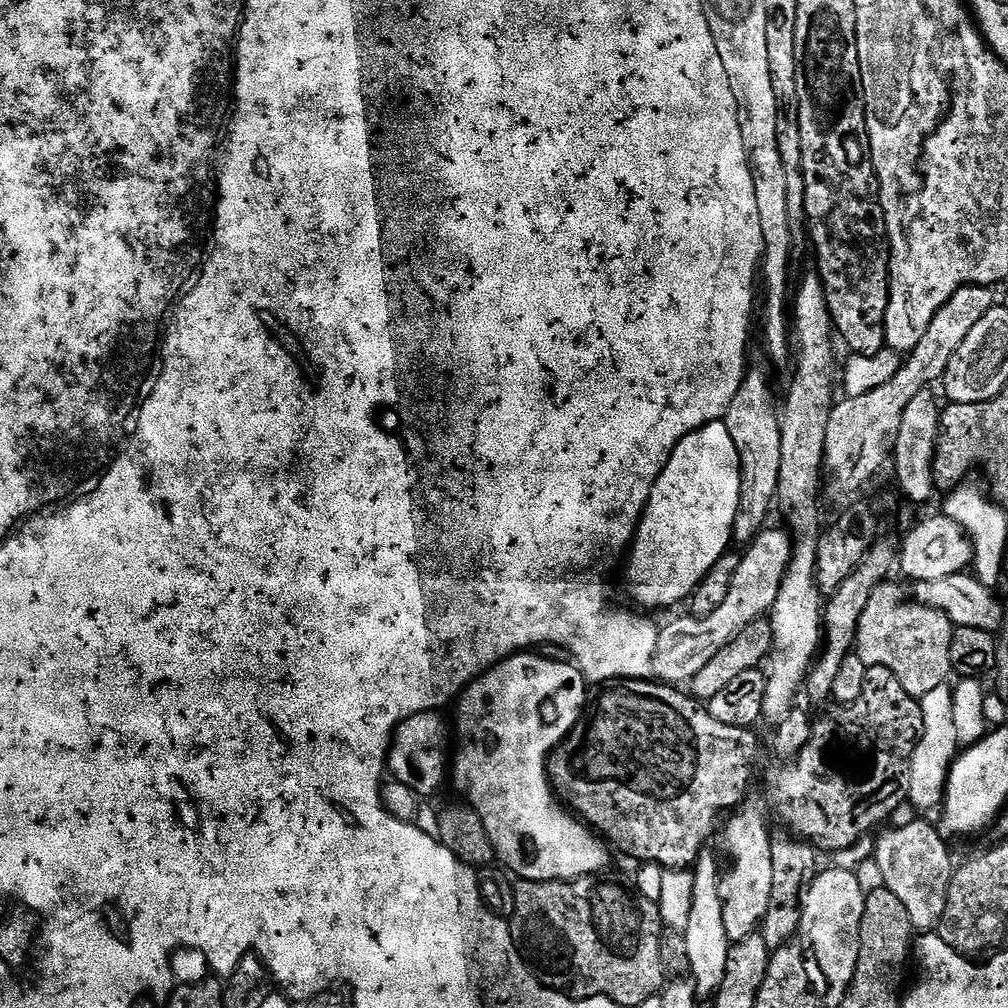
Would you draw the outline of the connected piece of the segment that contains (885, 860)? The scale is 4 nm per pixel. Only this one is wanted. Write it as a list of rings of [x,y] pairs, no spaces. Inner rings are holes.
[[[916,818],[913,824],[892,828],[876,844],[876,868],[880,871],[883,887],[889,888],[902,901],[910,914],[913,929],[928,934],[941,927],[948,891],[954,871],[948,844],[940,837],[941,829],[927,824],[927,819]]]

